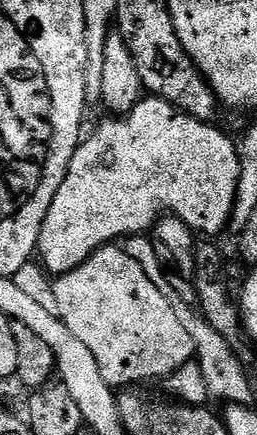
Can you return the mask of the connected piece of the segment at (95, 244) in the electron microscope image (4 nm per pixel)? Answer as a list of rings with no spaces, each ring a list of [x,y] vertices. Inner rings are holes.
[[[148,95],[146,98],[140,100],[139,104],[133,106],[133,110],[129,110],[124,116],[106,119],[96,126],[95,133],[88,140],[86,137],[80,143],[79,149],[73,154],[73,158],[69,162],[69,170],[65,174],[65,178],[61,182],[61,186],[57,190],[53,202],[49,206],[49,214],[45,214],[45,222],[41,226],[37,256],[43,268],[55,278],[61,277],[67,272],[73,271],[74,268],[81,266],[99,248],[114,245],[126,237],[150,233],[151,229],[155,226],[156,220],[167,213],[171,213],[185,221],[191,227],[192,232],[196,234],[202,234],[204,232],[207,235],[204,237],[207,238],[215,238],[215,235],[223,227],[226,229],[231,222],[231,211],[235,205],[237,182],[239,181],[239,149],[236,141],[231,141],[221,129],[215,128],[219,126],[206,120],[193,118],[189,114],[177,110],[169,102],[160,100],[159,97],[152,95]]]

